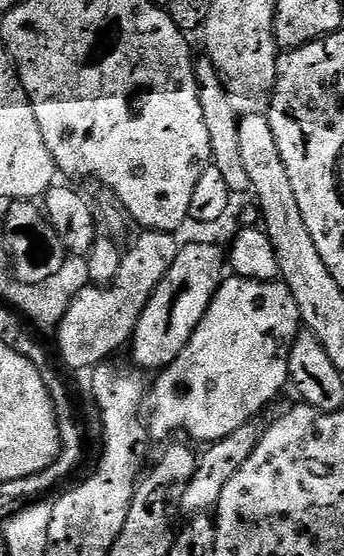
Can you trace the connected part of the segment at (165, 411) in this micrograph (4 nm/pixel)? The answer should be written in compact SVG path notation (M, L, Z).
M238 276L224 277L219 291L211 298L209 308L197 324L186 348L162 370L158 371L156 382L149 386L150 437L167 438L178 430L184 430L190 441L210 444L219 442L229 432L254 422L259 413L278 396L283 385L288 385L289 352L295 337L301 333L301 319L297 300L286 282L254 282Z

